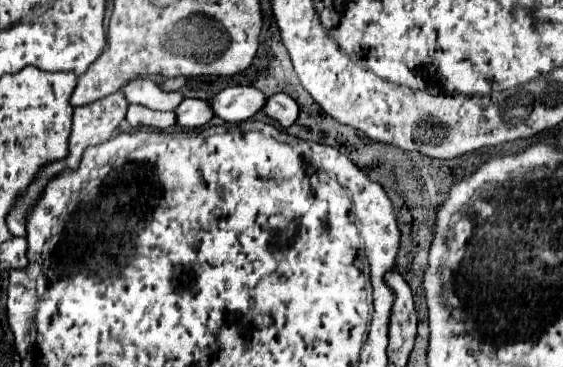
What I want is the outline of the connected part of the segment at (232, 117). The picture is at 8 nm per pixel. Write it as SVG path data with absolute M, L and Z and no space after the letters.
M230 86L212 98L214 114L226 122L244 122L260 112L266 96L254 86Z

